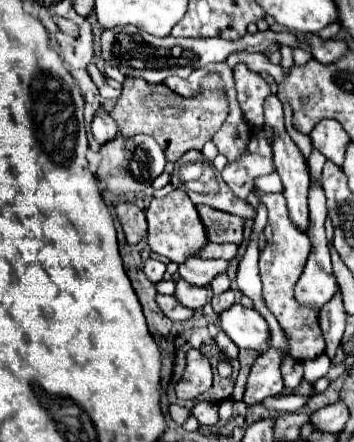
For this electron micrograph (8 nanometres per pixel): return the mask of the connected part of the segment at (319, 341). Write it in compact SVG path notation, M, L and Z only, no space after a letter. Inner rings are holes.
M253 190L253 194L259 198L259 202L265 204L265 208L269 212L269 222L263 232L267 242L265 242L265 248L261 250L261 258L259 258L265 304L277 318L279 326L283 328L283 334L287 338L295 338L295 360L315 358L325 350L325 342L323 342L319 318L317 318L319 310L303 308L293 298L293 286L299 280L303 266L307 262L307 256L311 252L311 240L305 232L299 232L299 228L295 228L295 224L291 224L291 218L287 216L287 202L283 200L283 194L271 194L271 192L259 194L259 190Z

